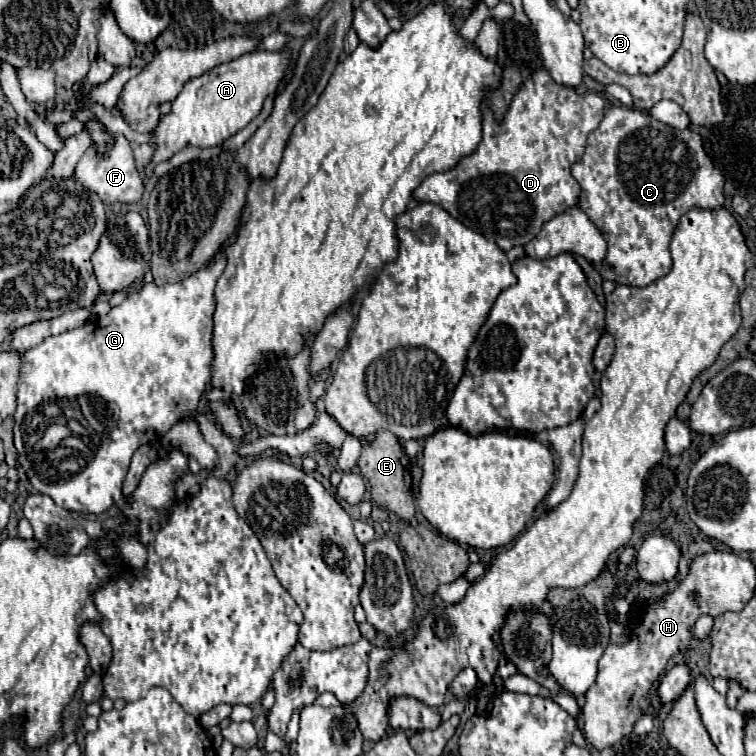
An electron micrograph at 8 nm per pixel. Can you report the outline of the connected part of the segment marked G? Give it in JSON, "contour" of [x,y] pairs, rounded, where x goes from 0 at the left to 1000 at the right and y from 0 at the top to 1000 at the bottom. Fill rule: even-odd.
{"contour":[[[286,336],[283,341],[286,347],[280,354],[270,352],[241,373],[220,378],[193,376],[185,389],[169,386],[164,399],[151,405],[138,421],[114,426],[108,434],[77,444],[63,444],[56,455],[40,460],[29,471],[24,540],[19,545],[19,590],[40,640],[50,651],[66,656],[77,669],[106,680],[135,680],[146,669],[164,664],[161,638],[180,593],[198,585],[206,574],[220,574],[254,542],[254,524],[267,524],[278,503],[280,481],[278,439],[283,378],[299,349],[294,336]],[[69,561],[82,561],[93,566],[95,574],[79,582],[74,593],[56,595],[50,593],[50,585]]]}

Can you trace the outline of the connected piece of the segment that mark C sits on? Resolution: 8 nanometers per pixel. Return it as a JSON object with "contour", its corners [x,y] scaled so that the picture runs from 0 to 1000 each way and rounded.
{"contour":[[[810,140],[799,148],[794,167],[778,180],[772,206],[757,220],[757,230],[770,246],[765,272],[804,320],[804,336],[796,347],[794,362],[799,370],[828,378],[857,378],[886,360],[889,341],[884,325],[902,283],[921,272],[950,275],[958,270],[958,235],[934,206],[926,177],[886,169],[865,159],[857,148],[828,140]]]}

